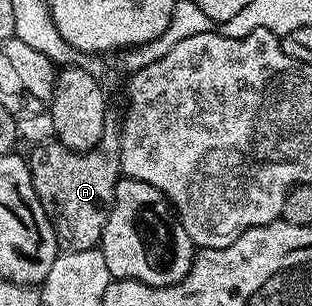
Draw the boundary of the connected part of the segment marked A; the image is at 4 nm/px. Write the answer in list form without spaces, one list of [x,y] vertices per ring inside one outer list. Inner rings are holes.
[[[109,118],[105,122],[101,142],[97,142],[97,146],[93,146],[88,152],[75,152],[64,144],[48,142],[34,145],[30,149],[31,156],[26,157],[26,162],[31,167],[33,190],[37,190],[41,206],[45,206],[45,214],[59,239],[62,251],[76,252],[100,247],[105,222],[109,222],[109,214],[113,210],[115,187],[121,179],[120,131],[120,121]]]

